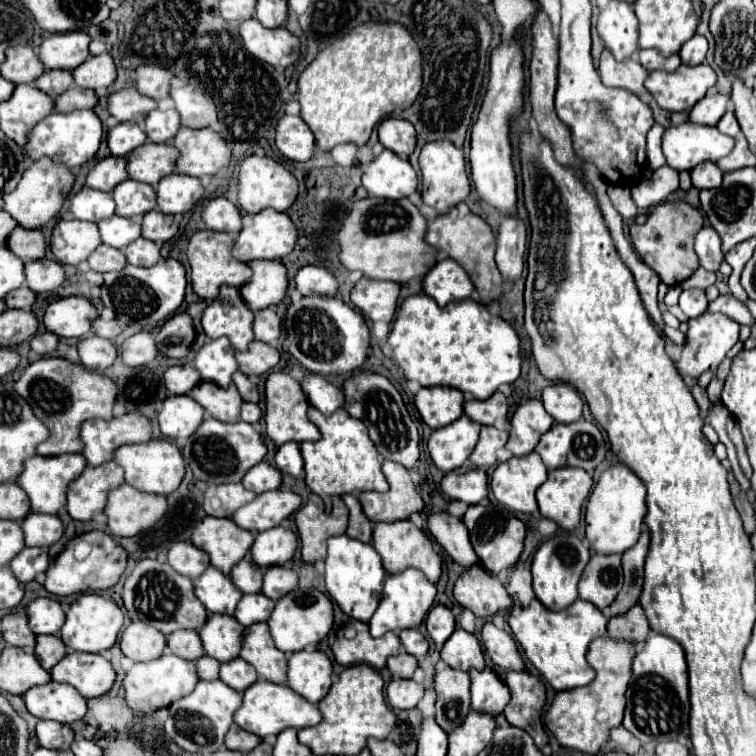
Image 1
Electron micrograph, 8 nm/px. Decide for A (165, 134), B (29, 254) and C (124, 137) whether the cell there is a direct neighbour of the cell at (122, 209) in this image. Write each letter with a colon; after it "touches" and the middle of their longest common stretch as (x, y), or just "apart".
A: apart
B: apart
C: apart

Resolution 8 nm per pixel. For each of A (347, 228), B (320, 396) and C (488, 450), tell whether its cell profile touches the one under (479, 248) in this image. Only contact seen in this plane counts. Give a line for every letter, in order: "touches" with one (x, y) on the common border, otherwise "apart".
A: touches (425, 238)
B: apart
C: apart

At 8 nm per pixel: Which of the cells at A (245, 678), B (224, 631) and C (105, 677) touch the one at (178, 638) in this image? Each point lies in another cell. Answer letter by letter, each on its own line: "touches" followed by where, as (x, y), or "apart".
A: apart
B: touches (202, 648)
C: apart

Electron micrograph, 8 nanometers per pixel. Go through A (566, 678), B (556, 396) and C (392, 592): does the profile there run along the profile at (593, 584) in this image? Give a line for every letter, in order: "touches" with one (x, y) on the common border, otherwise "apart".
A: touches (592, 603)
B: apart
C: apart

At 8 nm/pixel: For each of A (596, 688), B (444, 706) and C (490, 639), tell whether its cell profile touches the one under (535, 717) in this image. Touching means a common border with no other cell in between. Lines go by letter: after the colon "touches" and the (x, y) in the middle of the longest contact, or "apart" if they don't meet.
A: touches (544, 721)
B: apart
C: touches (514, 670)

